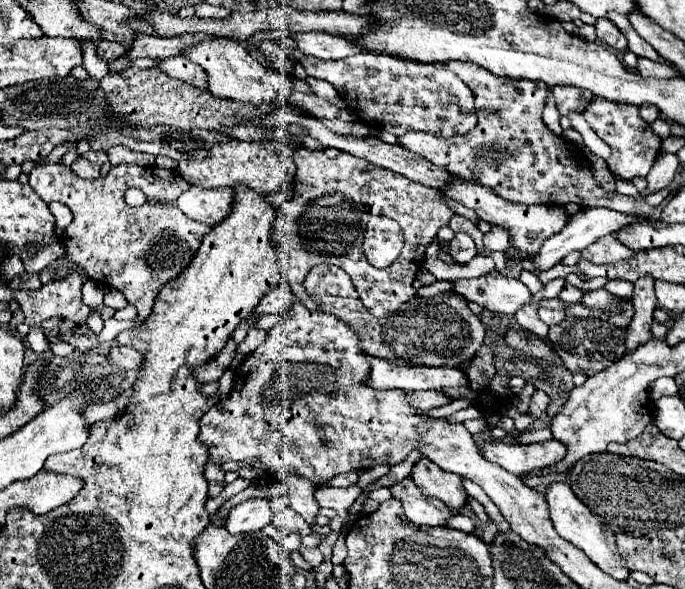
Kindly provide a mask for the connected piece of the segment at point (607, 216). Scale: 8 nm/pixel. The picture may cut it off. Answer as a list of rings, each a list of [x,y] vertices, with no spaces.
[[[583,208],[579,210],[571,220],[569,224],[555,236],[551,236],[537,252],[537,256],[533,258],[535,266],[539,266],[541,270],[549,270],[553,268],[561,258],[565,258],[571,250],[585,250],[589,244],[593,244],[595,240],[607,236],[607,234],[613,234],[615,230],[621,230],[633,222],[639,222],[643,220],[639,214],[623,214],[623,212],[615,212],[615,210],[609,210],[609,208]]]

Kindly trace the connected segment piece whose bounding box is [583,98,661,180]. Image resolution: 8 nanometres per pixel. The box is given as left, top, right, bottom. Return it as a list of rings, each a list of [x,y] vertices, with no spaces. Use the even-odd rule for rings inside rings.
[[[593,98],[587,104],[587,108],[583,110],[583,118],[595,130],[595,134],[611,146],[611,158],[607,160],[607,166],[613,174],[617,174],[625,180],[633,180],[635,176],[649,174],[649,170],[659,154],[661,140],[655,138],[651,132],[651,126],[647,122],[643,122],[637,106],[607,102],[605,98]]]

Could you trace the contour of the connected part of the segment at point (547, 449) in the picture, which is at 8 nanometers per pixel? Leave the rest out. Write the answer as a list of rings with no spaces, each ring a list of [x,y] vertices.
[[[559,440],[547,442],[533,442],[533,444],[485,444],[481,454],[511,472],[513,476],[525,476],[535,470],[549,468],[557,464],[565,454],[567,448]]]

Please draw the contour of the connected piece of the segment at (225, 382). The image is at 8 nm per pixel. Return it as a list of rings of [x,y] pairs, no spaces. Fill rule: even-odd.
[[[227,370],[221,378],[219,378],[219,388],[217,388],[217,394],[215,396],[223,396],[223,394],[229,394],[233,388],[233,372]]]

